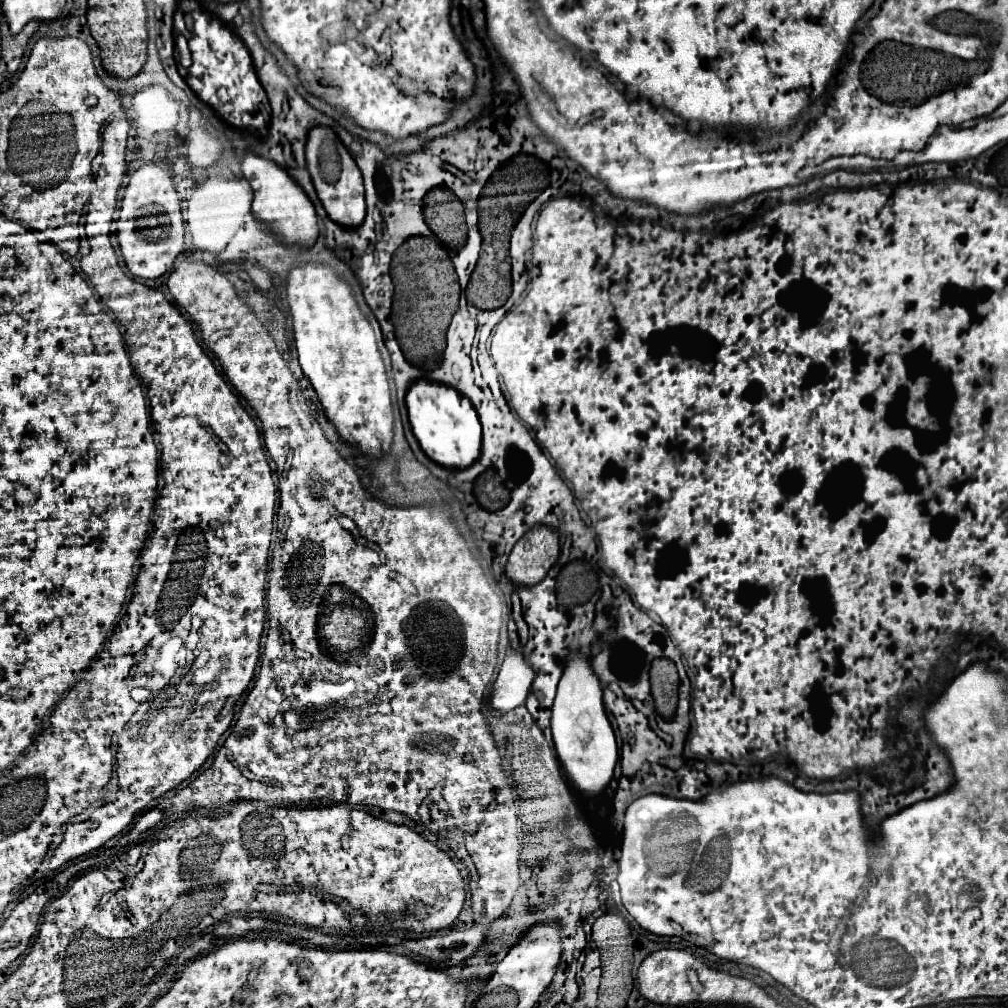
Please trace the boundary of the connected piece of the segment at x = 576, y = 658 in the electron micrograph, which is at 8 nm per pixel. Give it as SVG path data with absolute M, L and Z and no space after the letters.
M571 651L563 677L557 687L557 697L553 705L551 731L557 757L565 769L565 775L573 787L583 793L583 797L597 797L613 779L613 771L619 759L619 749L615 733L605 715L601 681L593 673L589 659Z

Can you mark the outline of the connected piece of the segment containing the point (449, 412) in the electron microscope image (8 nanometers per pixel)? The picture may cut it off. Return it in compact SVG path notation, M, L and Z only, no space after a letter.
M417 381L407 393L407 409L413 435L417 437L425 455L445 469L467 469L481 457L481 423L463 395L447 385Z

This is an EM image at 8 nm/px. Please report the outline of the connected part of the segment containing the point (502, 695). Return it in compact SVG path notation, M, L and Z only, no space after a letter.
M507 649L507 657L503 661L503 667L493 683L491 689L491 709L495 715L505 715L507 711L519 707L525 703L531 683L533 683L533 669L521 655L521 651Z

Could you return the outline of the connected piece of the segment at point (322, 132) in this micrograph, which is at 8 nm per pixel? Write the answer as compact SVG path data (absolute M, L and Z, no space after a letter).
M317 127L309 131L307 139L307 169L311 173L315 191L319 193L319 201L323 203L331 221L341 227L355 229L363 225L365 219L365 193L363 193L363 179L361 173L349 155L349 151L341 145L337 135L327 127Z

